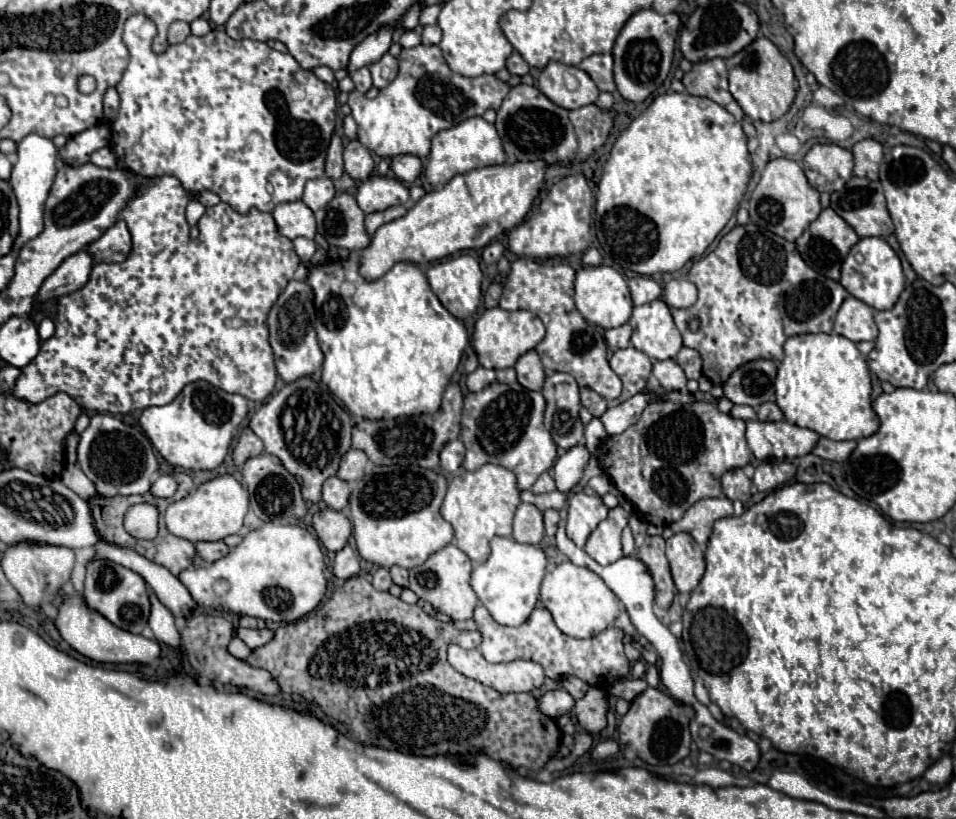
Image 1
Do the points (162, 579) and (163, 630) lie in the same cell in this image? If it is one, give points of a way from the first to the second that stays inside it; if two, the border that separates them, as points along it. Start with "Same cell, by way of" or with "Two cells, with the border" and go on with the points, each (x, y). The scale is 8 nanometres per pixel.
Two cells, with the border (150, 592), (155, 593), (155, 596), (178, 619)

